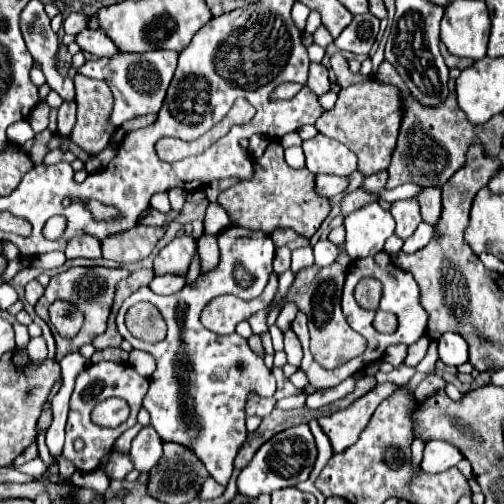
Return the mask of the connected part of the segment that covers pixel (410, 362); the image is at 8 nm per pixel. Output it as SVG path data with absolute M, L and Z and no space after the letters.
M424 336L416 344L408 346L408 356L406 356L404 364L410 368L416 368L420 364L420 360L426 356L426 350L428 350L428 336Z

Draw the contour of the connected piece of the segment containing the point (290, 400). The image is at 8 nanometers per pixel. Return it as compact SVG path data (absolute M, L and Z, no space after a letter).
M301 392L301 394L297 396L283 398L276 402L275 408L287 410L305 406L307 396L308 396L307 393Z

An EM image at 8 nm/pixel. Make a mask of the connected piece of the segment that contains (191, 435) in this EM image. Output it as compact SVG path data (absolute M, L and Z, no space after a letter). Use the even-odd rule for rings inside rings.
M228 226L226 230L222 230L218 234L218 246L220 246L220 264L212 272L200 274L192 284L184 286L180 292L176 292L172 296L160 296L160 294L154 294L152 290L146 290L146 288L136 290L128 300L124 300L124 304L122 304L120 312L118 312L116 324L118 324L118 332L122 334L124 340L128 340L138 350L150 352L154 356L154 360L156 360L156 370L150 376L150 390L148 390L148 394L144 398L144 408L150 414L150 426L158 432L158 436L164 442L180 442L180 444L192 446L192 450L204 462L204 466L210 472L210 476L218 484L226 486L230 476L232 476L232 462L236 458L236 452L242 446L242 442L246 440L246 432L248 432L246 426L244 426L244 420L246 420L246 414L244 414L246 398L248 398L250 390L260 392L260 396L272 396L276 392L276 380L272 376L272 370L264 364L264 360L250 350L246 339L242 338L239 334L220 336L220 334L214 334L214 332L206 330L200 324L200 312L202 312L202 308L212 298L216 298L220 294L234 294L234 296L242 298L242 300L258 298L262 294L266 282L268 282L270 272L272 272L274 244L272 244L270 236L264 234L264 232L248 230L248 228L242 228L242 226ZM238 266L242 266L252 276L252 286L240 286L236 282L234 270ZM140 300L152 302L162 312L162 316L164 316L164 320L168 324L168 336L162 342L158 342L158 344L140 342L126 328L124 316L126 316L128 308L132 304L140 302Z

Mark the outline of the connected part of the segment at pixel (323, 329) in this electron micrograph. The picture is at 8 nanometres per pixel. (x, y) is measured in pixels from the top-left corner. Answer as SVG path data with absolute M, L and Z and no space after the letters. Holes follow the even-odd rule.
M334 262L326 268L308 266L296 274L296 278L284 298L284 300L294 302L298 306L298 310L302 310L309 316L310 351L313 357L320 362L320 366L324 366L328 370L338 368L344 362L360 356L366 348L366 340L348 326L344 314L342 314L342 308L340 308L344 278L346 278L346 270L338 262ZM310 296L312 296L312 308L310 308Z

